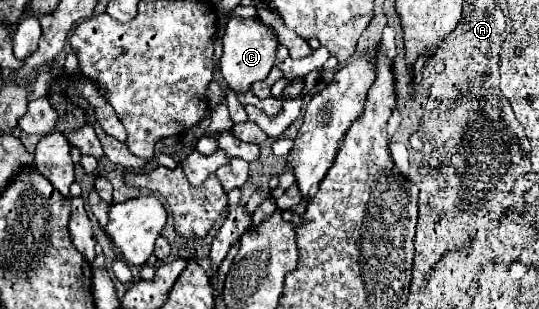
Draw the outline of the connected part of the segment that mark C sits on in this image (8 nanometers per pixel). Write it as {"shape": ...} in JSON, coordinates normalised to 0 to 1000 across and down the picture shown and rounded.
{"shape":[[[427,52],[423,78],[419,78],[419,104],[416,104],[416,175],[412,175],[412,201],[408,201],[408,227],[412,227],[412,246],[419,252],[423,278],[430,291],[456,298],[468,265],[490,259],[508,214],[512,149],[516,149],[516,136],[512,136],[508,110],[482,71],[464,65],[464,58],[453,65],[442,52]]]}

